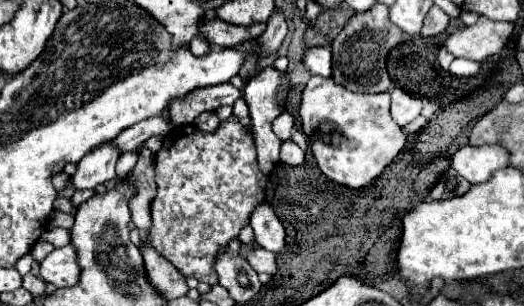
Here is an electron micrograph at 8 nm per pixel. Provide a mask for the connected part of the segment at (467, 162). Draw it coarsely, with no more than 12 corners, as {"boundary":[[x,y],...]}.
{"boundary":[[464,146],[450,166],[470,184],[508,166],[502,146]]}

